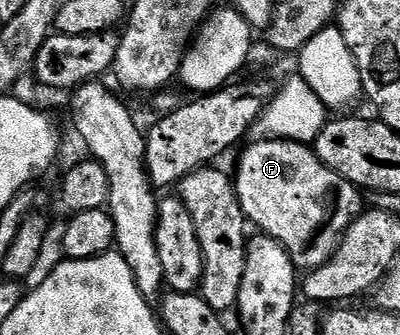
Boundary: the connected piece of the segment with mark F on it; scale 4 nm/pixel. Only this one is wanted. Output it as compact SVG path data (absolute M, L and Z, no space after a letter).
M258 137L255 140L255 143L247 142L241 148L243 151L238 159L238 172L232 175L242 212L253 226L254 223L258 226L257 230L261 234L272 237L281 245L295 268L303 272L312 271L334 255L342 243L342 234L350 228L351 221L362 214L363 192L340 177L340 173L328 169L328 165L320 161L313 146L296 143L293 139Z

